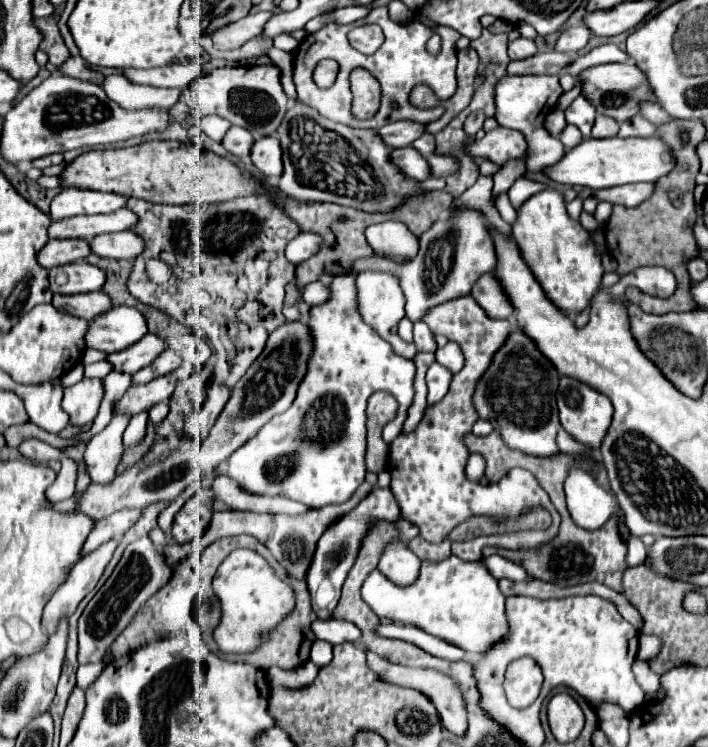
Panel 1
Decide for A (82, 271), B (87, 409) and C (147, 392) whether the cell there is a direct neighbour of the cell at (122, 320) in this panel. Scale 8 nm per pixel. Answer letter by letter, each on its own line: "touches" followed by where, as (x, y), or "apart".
A: apart
B: apart
C: apart

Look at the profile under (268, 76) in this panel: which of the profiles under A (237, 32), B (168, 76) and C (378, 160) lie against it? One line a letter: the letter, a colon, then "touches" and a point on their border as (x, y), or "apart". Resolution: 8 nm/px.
A: apart
B: touches (194, 79)
C: touches (282, 118)

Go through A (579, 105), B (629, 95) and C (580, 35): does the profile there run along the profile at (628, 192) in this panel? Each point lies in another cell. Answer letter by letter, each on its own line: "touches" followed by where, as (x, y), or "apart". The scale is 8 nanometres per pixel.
A: apart
B: apart
C: apart

